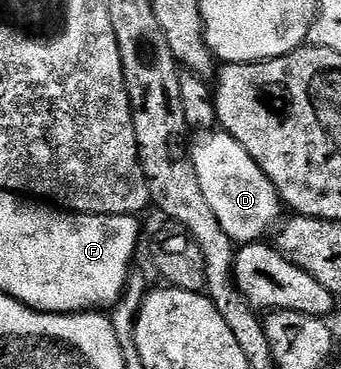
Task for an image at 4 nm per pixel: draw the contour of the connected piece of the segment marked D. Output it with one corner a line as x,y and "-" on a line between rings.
214,129
209,133
199,134
197,138
195,143
193,140
188,154
196,171
200,190
208,200
208,205
212,205
216,221
220,221
220,229
224,229
224,233
228,233
228,237
238,245
259,242
270,230
271,234
283,218
282,211
284,212
282,198
278,196
278,190
272,185
272,181
268,181
256,161
252,161
244,145
240,145
240,141
236,141
225,131

